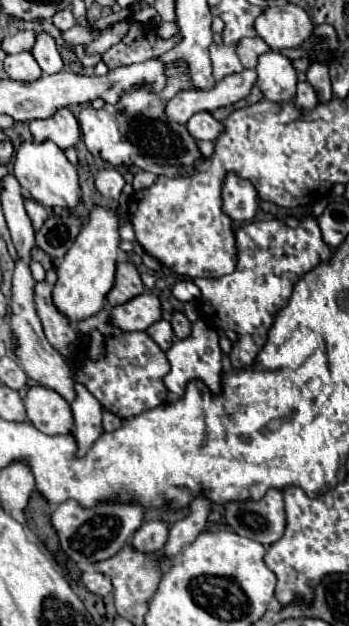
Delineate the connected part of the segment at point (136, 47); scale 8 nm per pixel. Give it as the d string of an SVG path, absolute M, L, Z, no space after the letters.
M131 22L129 34L117 46L113 46L111 50L107 50L103 54L103 62L109 68L143 62L143 60L157 58L157 56L165 54L179 42L179 34L169 40L161 40L161 38L157 38L157 34L153 30L155 30L153 26Z

